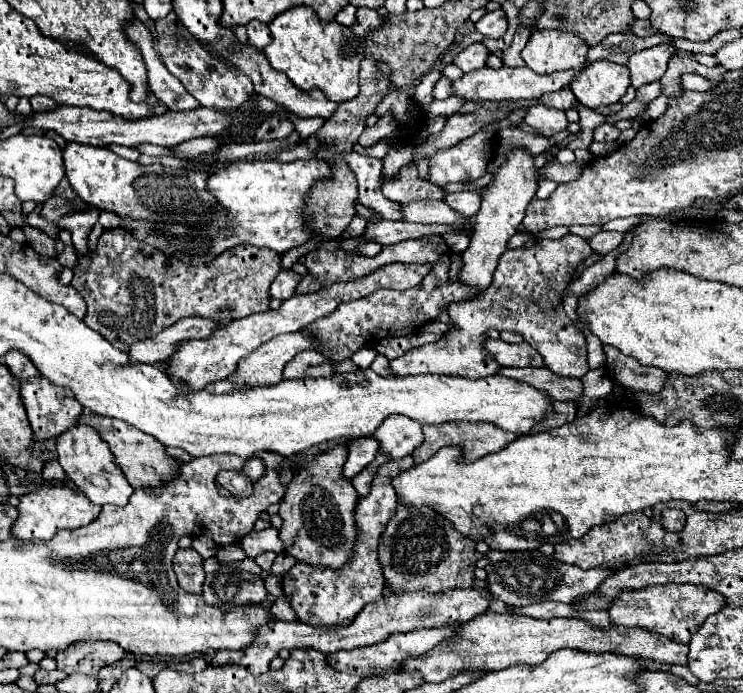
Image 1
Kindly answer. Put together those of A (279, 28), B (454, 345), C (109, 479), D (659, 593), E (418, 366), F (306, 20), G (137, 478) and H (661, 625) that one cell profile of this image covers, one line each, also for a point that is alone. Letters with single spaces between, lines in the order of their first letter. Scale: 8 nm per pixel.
A F
B E
C
D H
G

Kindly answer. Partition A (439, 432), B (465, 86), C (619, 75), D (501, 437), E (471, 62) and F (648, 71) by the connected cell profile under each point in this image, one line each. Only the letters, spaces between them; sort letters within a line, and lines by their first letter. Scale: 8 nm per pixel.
A D
B
C
E
F

